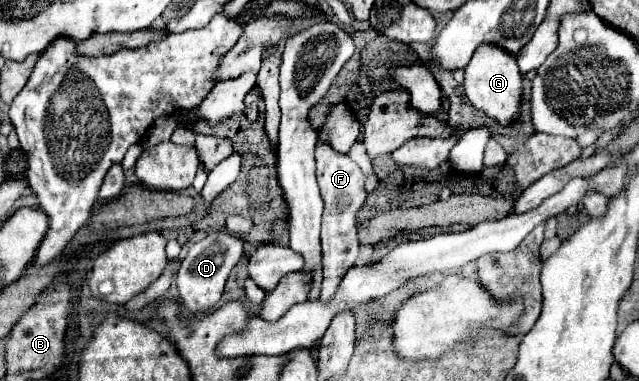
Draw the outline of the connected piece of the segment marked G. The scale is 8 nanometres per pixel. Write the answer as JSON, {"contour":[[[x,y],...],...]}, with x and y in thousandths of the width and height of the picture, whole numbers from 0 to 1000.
{"contour":[[[753,115],[737,163],[728,173],[728,215],[725,215],[728,247],[734,257],[734,268],[765,299],[768,310],[778,310],[781,325],[797,331],[803,320],[803,310],[812,299],[812,268],[815,268],[815,189],[809,178],[806,152],[790,136],[784,121],[778,115]]]}

